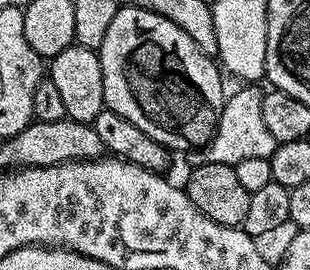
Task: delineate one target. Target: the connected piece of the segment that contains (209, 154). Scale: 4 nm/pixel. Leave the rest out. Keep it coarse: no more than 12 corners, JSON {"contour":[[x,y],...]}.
{"contour":[[263,88],[224,102],[211,141],[189,166],[268,159],[277,141],[263,122]]}

